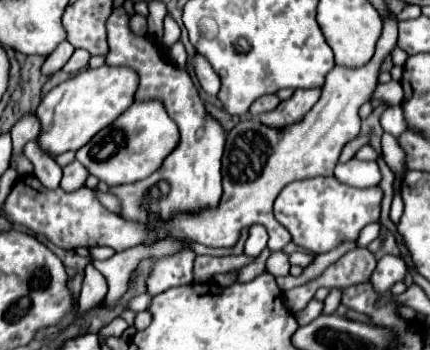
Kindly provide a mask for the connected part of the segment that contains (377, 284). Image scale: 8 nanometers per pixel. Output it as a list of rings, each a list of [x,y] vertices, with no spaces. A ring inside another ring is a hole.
[[[384,255],[382,259],[378,259],[378,265],[376,265],[376,269],[374,269],[372,277],[370,277],[370,283],[382,295],[382,293],[390,291],[390,287],[396,281],[402,281],[404,275],[406,275],[406,265],[404,265],[402,257]]]

